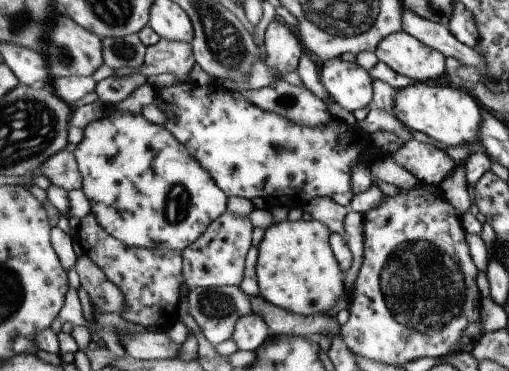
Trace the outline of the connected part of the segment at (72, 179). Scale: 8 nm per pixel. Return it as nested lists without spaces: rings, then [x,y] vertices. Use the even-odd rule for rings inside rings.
[[[60,151],[41,167],[52,185],[65,188],[68,192],[83,188],[83,177],[74,152]]]

